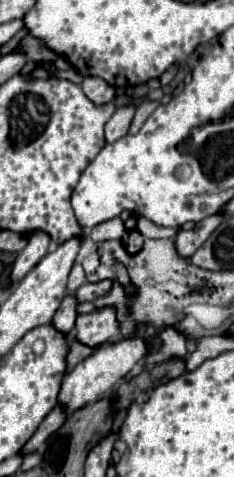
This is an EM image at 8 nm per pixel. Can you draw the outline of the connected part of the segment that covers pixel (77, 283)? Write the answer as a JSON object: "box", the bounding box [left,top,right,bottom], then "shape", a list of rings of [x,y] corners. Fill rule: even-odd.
{"box":[67,265,85,293],"shape":[[[73,265],[71,273],[69,273],[69,285],[67,285],[69,293],[75,293],[83,283],[85,283],[85,271],[83,271],[83,267],[81,265]]]}

